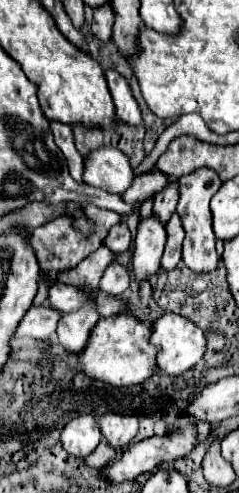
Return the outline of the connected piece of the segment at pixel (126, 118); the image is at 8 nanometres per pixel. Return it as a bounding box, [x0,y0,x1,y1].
[105,69,141,127]

